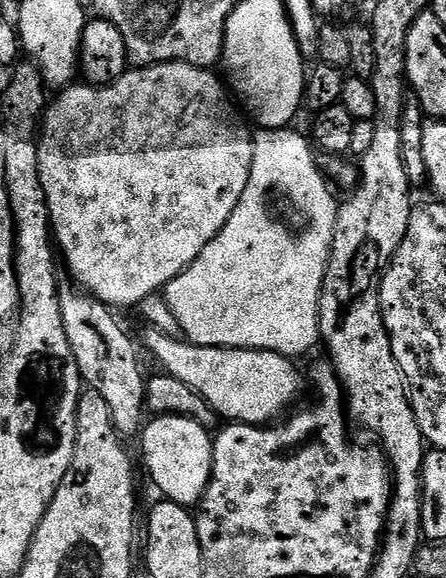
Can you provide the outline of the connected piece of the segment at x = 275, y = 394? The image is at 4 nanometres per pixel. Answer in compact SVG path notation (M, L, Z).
M155 329L147 330L146 347L154 354L154 359L159 363L161 370L167 375L176 377L176 381L184 381L188 389L200 393L204 401L213 409L215 416L226 418L226 421L239 423L253 423L255 425L270 425L279 418L285 407L293 408L298 394L304 387L304 375L294 368L293 358L281 355L275 351L253 351L239 347L201 347L173 334L166 334Z

